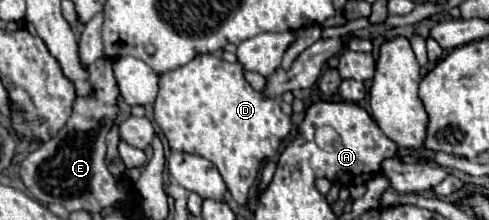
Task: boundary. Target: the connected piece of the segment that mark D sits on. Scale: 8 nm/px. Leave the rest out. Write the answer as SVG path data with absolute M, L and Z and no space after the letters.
M215 54L197 56L189 64L177 68L177 70L161 74L159 94L157 94L157 100L153 106L153 116L155 116L155 124L161 132L161 136L167 140L171 150L197 154L215 164L215 168L219 170L219 174L223 176L223 180L227 184L227 190L237 200L237 204L247 202L247 194L249 194L251 186L255 184L261 166L267 160L275 158L281 142L289 136L289 132L293 128L291 116L283 114L283 110L275 98L269 98L263 92L257 92L249 86L249 82L245 80L245 68L241 62L231 64Z

